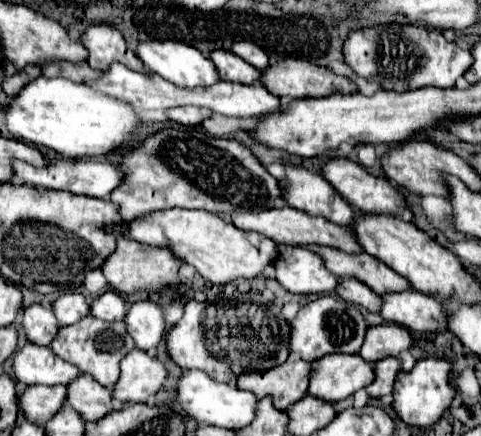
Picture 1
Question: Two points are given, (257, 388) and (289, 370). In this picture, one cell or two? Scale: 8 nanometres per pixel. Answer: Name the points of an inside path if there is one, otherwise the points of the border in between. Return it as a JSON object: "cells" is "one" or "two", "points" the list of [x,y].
{"cells":"one","points":[[264,383]]}

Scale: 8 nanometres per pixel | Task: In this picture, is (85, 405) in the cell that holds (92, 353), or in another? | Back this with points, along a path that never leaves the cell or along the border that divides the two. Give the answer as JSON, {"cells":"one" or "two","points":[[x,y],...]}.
{"cells":"two","points":[[81,373],[91,375],[96,381],[99,381],[100,385],[103,385],[106,389],[111,390]]}

